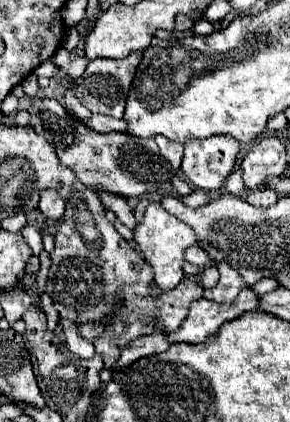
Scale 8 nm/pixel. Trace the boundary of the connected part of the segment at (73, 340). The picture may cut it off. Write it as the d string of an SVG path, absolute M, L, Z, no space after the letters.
M62 319L62 325L64 325L64 333L66 333L66 341L70 341L70 351L78 357L92 357L94 355L94 345L88 343L88 341L82 341L76 331L74 331L74 323L68 321L68 319Z

